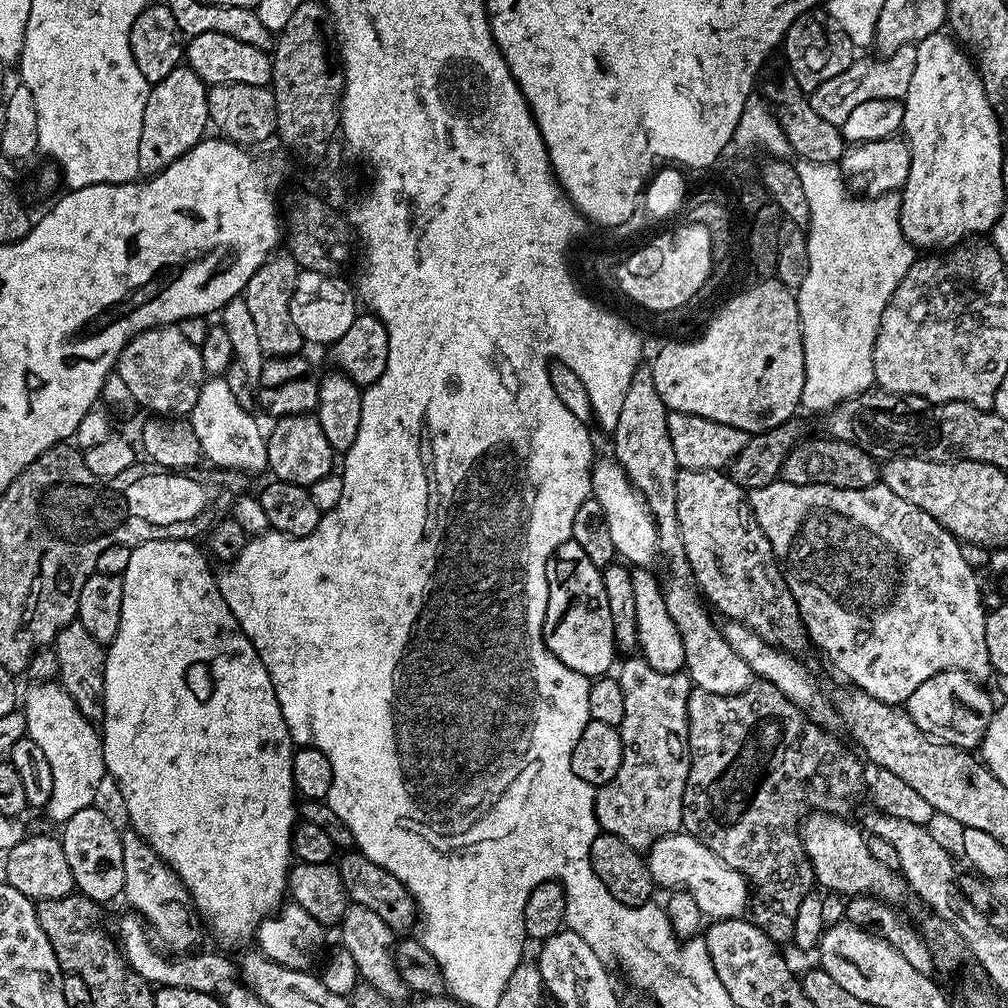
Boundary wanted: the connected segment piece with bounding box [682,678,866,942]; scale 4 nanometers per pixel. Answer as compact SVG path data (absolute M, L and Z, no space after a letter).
M753 679L746 690L729 696L710 694L706 690L696 688L688 699L688 745L692 761L684 791L683 831L701 840L710 850L714 850L714 854L718 854L718 858L722 858L722 862L726 862L726 866L730 866L744 875L744 879L754 889L754 895L750 900L750 912L753 912L751 915L754 917L755 923L763 928L766 935L777 942L792 940L798 906L802 906L802 898L806 898L816 884L812 863L808 860L804 841L800 839L802 818L812 813L847 817L849 815L847 812L855 806L856 799L859 796L863 797L866 792L866 772L864 776L864 768L860 765L860 762L862 763L861 757L855 752L856 757L838 737L831 736L828 731L827 727L817 724L804 709L798 707L794 702L790 702L790 698L786 698L786 694L782 694L782 690L778 690L778 686L774 686L768 680Z

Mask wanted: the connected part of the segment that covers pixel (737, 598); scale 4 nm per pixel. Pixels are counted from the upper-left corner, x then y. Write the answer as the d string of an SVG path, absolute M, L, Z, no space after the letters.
M681 467L676 474L676 506L682 546L693 576L691 579L702 593L703 599L717 613L720 611L722 615L728 616L724 618L744 624L763 640L770 641L786 652L800 654L804 647L809 647L808 631L804 629L800 611L794 602L794 594L790 594L788 584L784 581L780 561L772 552L772 543L766 538L762 526L758 526L758 518L748 505L748 492L737 486L731 475L715 468Z

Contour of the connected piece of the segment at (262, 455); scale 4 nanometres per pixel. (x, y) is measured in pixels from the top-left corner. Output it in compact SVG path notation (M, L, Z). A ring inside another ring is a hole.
M223 378L205 379L202 390L198 394L198 402L194 402L190 413L190 421L201 444L202 456L209 465L217 468L232 468L235 472L251 474L251 472L264 472L268 467L268 441L265 429L260 429L260 424L251 411L242 409L234 400L232 391Z

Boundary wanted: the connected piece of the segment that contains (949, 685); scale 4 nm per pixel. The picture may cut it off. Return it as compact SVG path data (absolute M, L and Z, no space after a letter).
M942 671L922 682L910 694L906 709L910 718L934 741L944 741L955 747L979 749L992 721L994 703L988 697L985 685L964 671Z

